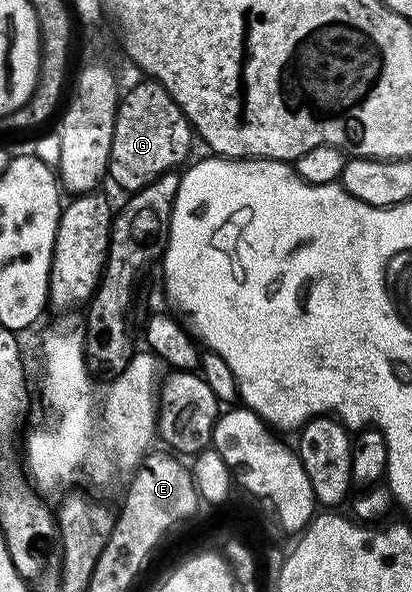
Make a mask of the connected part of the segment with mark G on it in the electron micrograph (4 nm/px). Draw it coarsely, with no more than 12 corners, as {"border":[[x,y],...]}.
{"border":[[165,87],[121,96],[109,178],[128,193],[185,164],[191,122]]}

